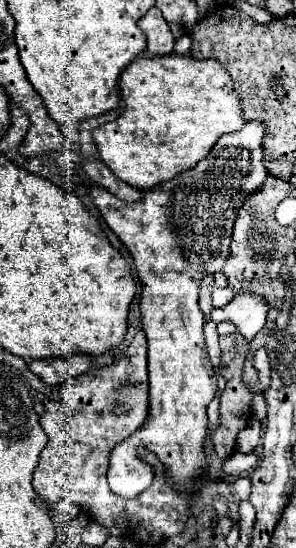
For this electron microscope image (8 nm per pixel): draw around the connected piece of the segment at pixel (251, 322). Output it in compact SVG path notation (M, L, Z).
M240 293L226 307L214 308L210 316L215 323L222 319L232 321L236 331L246 341L252 341L266 323L266 301L252 293Z

